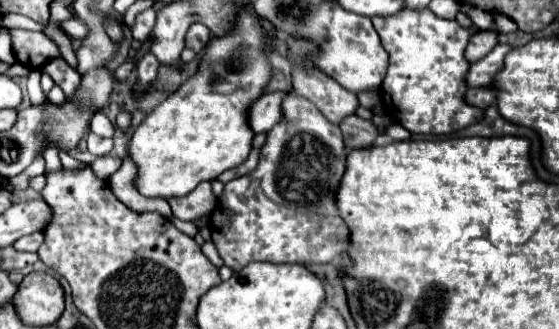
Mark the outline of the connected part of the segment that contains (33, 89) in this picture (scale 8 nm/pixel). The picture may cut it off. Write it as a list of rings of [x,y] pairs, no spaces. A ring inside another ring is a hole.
[[[31,71],[29,77],[27,77],[27,93],[29,93],[31,105],[39,105],[39,103],[45,101],[41,85],[39,85],[39,79],[41,79],[41,71]]]

